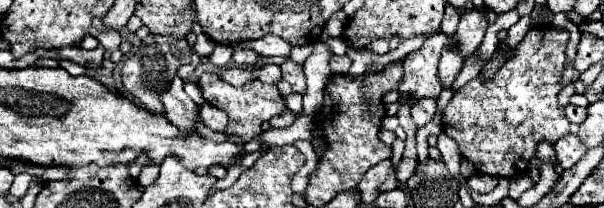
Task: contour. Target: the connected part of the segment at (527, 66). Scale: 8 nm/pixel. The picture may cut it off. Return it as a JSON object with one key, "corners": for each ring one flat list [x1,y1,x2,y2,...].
{"corners":[[552,26,534,28,518,44,508,62,502,64,494,80,476,78,452,96,442,118,442,130,458,142,462,156,468,158,478,172,496,178,520,176,528,170,528,162,534,158,536,146,540,142,546,140,554,144,558,138,568,134,570,122,564,116,564,106,558,104,558,94,562,90,560,86,562,72,566,66,566,46,568,46,568,32,560,32]]}

